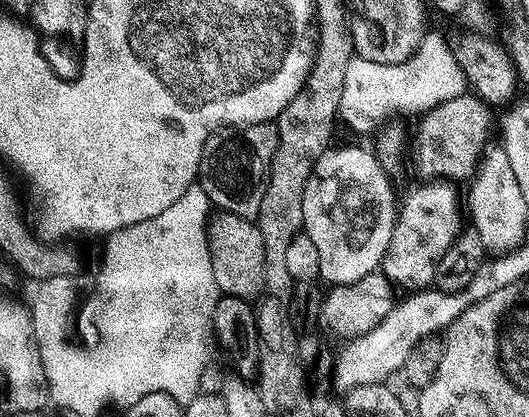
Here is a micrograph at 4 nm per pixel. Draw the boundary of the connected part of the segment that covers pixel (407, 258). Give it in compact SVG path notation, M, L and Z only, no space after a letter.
M428 180L423 184L405 202L403 199L382 263L383 277L406 286L410 292L431 287L437 281L440 261L462 230L456 190L452 187L455 185L444 180Z

